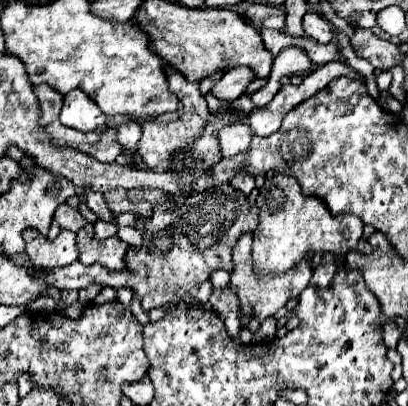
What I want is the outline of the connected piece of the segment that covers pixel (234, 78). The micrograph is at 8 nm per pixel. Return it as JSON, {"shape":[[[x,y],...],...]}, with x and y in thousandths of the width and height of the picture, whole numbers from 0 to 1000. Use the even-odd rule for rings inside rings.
{"shape":[[[574,165],[520,214],[520,229],[534,244],[574,249],[603,229],[603,214],[623,195],[627,195],[627,185],[623,185],[623,175],[613,175],[613,165]]]}

